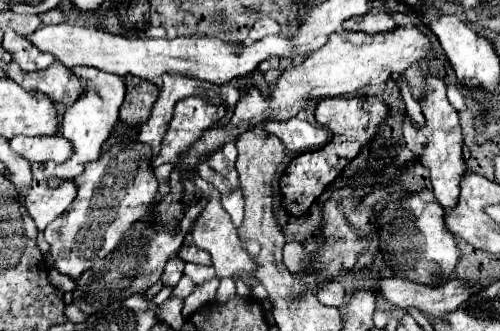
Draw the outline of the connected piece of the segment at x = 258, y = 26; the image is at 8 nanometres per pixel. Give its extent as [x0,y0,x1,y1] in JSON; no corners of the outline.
[250,18,282,42]

